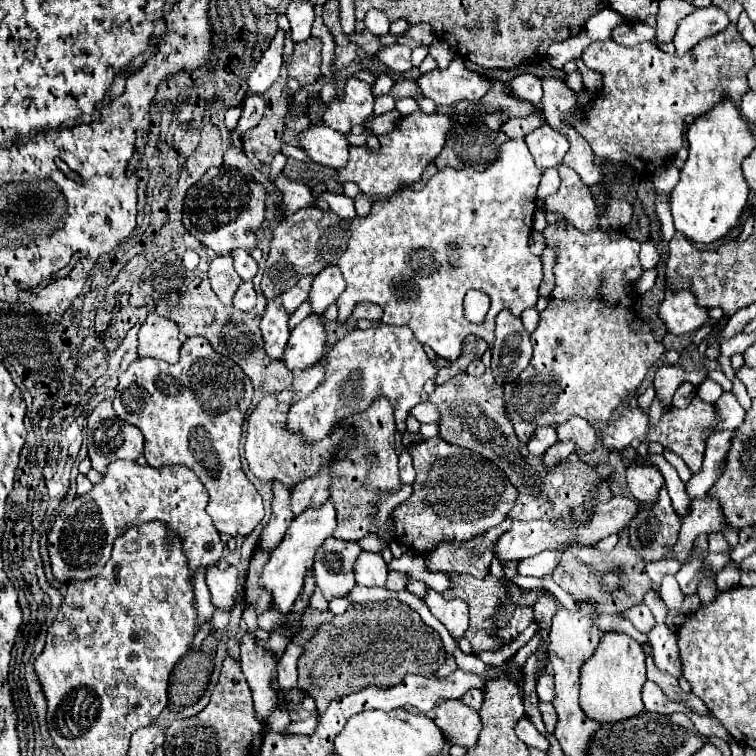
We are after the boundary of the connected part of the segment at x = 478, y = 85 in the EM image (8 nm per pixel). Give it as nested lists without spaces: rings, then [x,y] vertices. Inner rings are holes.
[[[454,58],[444,70],[430,70],[416,80],[420,96],[440,104],[454,104],[462,98],[478,100],[490,90],[490,82],[464,66],[462,58]]]

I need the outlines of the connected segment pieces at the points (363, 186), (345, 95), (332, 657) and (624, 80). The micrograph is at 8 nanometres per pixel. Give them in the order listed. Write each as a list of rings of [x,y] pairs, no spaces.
[[[414,112],[408,116],[402,116],[402,120],[396,124],[396,130],[390,134],[378,136],[380,140],[380,152],[370,154],[366,146],[354,146],[350,148],[350,160],[346,168],[338,172],[340,182],[356,182],[360,186],[360,192],[368,196],[390,196],[396,188],[412,186],[420,180],[424,168],[434,160],[436,154],[442,152],[448,132],[452,130],[452,120],[448,120],[446,114],[434,112]]]
[[[348,78],[340,98],[330,102],[330,106],[326,108],[324,124],[328,124],[332,130],[344,132],[344,128],[350,128],[350,118],[362,122],[368,120],[372,114],[374,114],[372,86],[368,82]]]
[[[398,600],[350,604],[344,614],[322,624],[302,648],[298,684],[286,694],[286,700],[298,702],[298,690],[306,690],[316,700],[318,712],[324,714],[334,694],[348,694],[364,684],[398,684],[408,674],[430,678],[442,664],[442,638],[410,606]]]
[[[734,24],[724,28],[712,38],[700,40],[688,54],[682,58],[676,54],[666,54],[656,48],[652,42],[638,44],[634,48],[626,48],[616,44],[614,40],[596,42],[586,48],[582,56],[584,64],[592,70],[598,70],[603,77],[603,86],[596,96],[592,108],[586,112],[586,120],[580,120],[576,114],[564,116],[566,122],[576,126],[576,130],[588,140],[596,154],[596,164],[600,166],[602,160],[610,164],[630,164],[638,170],[638,174],[652,174],[660,168],[672,154],[676,154],[682,146],[684,134],[684,118],[686,116],[700,116],[708,112],[722,96],[730,96],[732,100],[740,100],[740,96],[748,90],[748,72],[754,66],[752,46],[740,36]]]

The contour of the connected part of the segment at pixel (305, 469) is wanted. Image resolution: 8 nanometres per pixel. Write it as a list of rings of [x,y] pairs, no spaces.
[[[278,392],[266,394],[258,402],[254,412],[248,416],[248,430],[246,430],[246,444],[244,444],[246,460],[250,464],[250,470],[260,480],[280,480],[282,484],[292,488],[294,484],[302,482],[304,478],[316,474],[316,470],[326,464],[330,448],[340,446],[344,432],[340,430],[342,424],[336,424],[336,428],[332,428],[332,432],[324,440],[320,440],[320,444],[312,444],[312,448],[308,448],[308,444],[304,444],[304,440],[300,440],[300,436],[292,436],[288,432],[290,406],[280,404],[276,400],[276,396],[278,396]]]

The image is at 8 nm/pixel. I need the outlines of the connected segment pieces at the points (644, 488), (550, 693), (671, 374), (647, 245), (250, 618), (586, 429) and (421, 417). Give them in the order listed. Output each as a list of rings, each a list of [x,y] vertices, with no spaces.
[[[628,466],[626,482],[632,496],[640,502],[654,502],[656,492],[664,484],[664,478],[656,466]]]
[[[542,670],[538,676],[538,682],[536,682],[536,692],[538,692],[538,698],[542,702],[552,702],[552,698],[554,698],[554,690],[552,690],[554,680],[552,680],[552,676],[550,678],[548,676],[550,674],[546,670]]]
[[[662,365],[657,368],[654,377],[654,390],[656,398],[662,402],[664,410],[672,406],[672,397],[676,389],[683,382],[700,384],[706,378],[706,370],[686,371],[680,366]]]
[[[646,240],[642,244],[642,250],[640,250],[640,264],[642,264],[642,270],[652,270],[658,262],[658,252],[654,248],[654,244],[650,240]]]
[[[252,604],[244,606],[244,610],[242,610],[242,620],[246,622],[248,630],[256,630],[256,628],[258,628],[258,624],[256,624],[256,620],[258,620],[258,612],[256,612],[256,606],[252,606]]]
[[[572,416],[572,420],[558,424],[556,430],[558,430],[560,442],[574,440],[578,452],[594,452],[596,444],[600,442],[598,432],[584,418],[578,418],[578,416]]]
[[[420,402],[420,404],[416,404],[412,410],[410,410],[410,414],[418,420],[418,422],[436,422],[438,420],[438,410],[430,404],[430,402]]]

